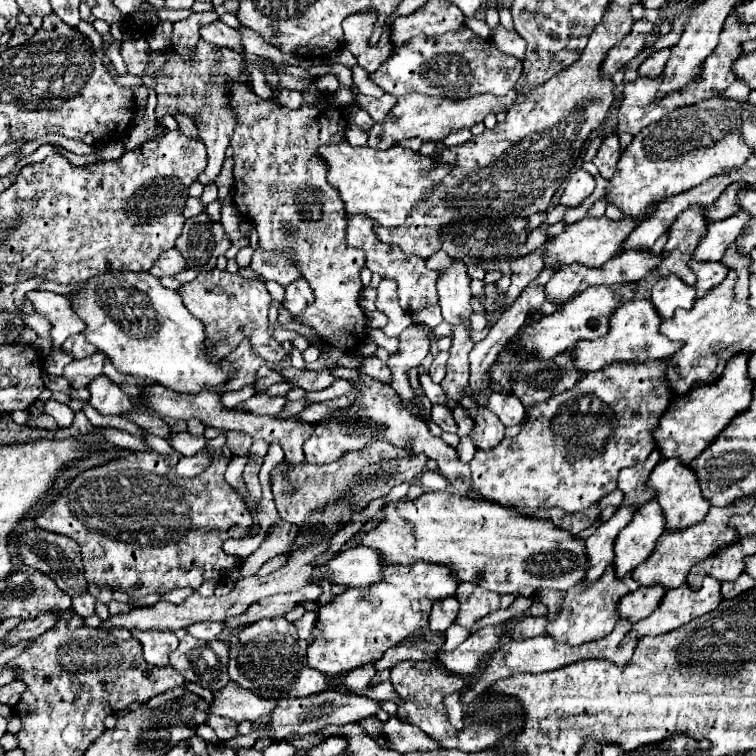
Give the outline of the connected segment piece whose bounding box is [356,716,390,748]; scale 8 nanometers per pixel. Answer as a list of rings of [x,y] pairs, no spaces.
[[[376,716],[364,718],[364,720],[356,722],[356,724],[360,724],[360,726],[368,732],[368,736],[372,736],[380,746],[384,746],[384,748],[388,748],[388,746],[390,746],[390,740],[388,740],[388,738],[386,738],[386,734],[382,732],[382,722],[380,722]]]

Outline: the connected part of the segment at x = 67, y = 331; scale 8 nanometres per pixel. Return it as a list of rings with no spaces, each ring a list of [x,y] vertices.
[[[32,290],[32,292],[26,294],[26,298],[30,298],[36,312],[40,312],[52,324],[50,334],[52,334],[54,346],[60,348],[68,336],[84,332],[86,324],[72,310],[72,304],[70,304],[70,300],[66,296],[54,294],[54,292]]]

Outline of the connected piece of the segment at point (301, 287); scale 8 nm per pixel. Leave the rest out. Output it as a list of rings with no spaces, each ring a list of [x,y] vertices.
[[[304,278],[294,280],[292,284],[286,286],[286,296],[284,296],[284,306],[290,314],[300,314],[304,308],[312,304],[312,288],[308,288],[308,282]]]

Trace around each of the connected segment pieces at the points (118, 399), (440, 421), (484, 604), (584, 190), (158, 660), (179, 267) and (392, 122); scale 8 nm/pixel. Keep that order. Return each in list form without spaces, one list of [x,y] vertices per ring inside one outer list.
[[[104,374],[96,380],[92,380],[92,384],[88,384],[88,390],[90,390],[90,404],[100,414],[118,414],[118,416],[122,416],[132,408],[128,396],[124,396],[120,386],[114,384]]]
[[[432,406],[432,420],[444,430],[444,432],[458,432],[458,426],[452,418],[452,412],[448,412],[446,406]]]
[[[460,584],[458,586],[458,602],[460,602],[460,612],[456,618],[458,626],[472,628],[482,616],[488,616],[494,610],[508,608],[516,596],[532,596],[534,589],[526,586],[514,594],[498,594],[490,592],[486,588],[480,588],[478,584]]]
[[[578,168],[578,170],[570,176],[570,180],[566,182],[564,194],[560,196],[560,204],[570,206],[570,208],[578,206],[586,196],[590,196],[590,194],[592,194],[594,186],[596,186],[596,184],[594,184],[592,174],[588,174],[586,170]]]
[[[134,630],[132,632],[134,638],[138,638],[142,642],[144,648],[144,658],[148,664],[152,666],[168,666],[168,658],[170,652],[178,648],[178,638],[174,636],[174,632],[140,632]]]
[[[172,248],[158,258],[158,262],[150,268],[150,274],[156,278],[162,278],[162,276],[176,276],[184,270],[188,270],[184,256],[180,256],[180,252],[176,248]]]
[[[510,90],[506,96],[472,96],[464,100],[448,100],[444,98],[442,102],[434,100],[432,96],[420,96],[420,94],[410,94],[398,98],[396,106],[390,110],[386,122],[375,123],[368,132],[368,146],[370,148],[390,148],[402,138],[412,138],[420,136],[424,142],[442,142],[450,132],[460,130],[460,128],[472,128],[474,124],[482,122],[488,114],[498,114],[498,112],[508,112],[508,108],[516,100],[516,90]]]

